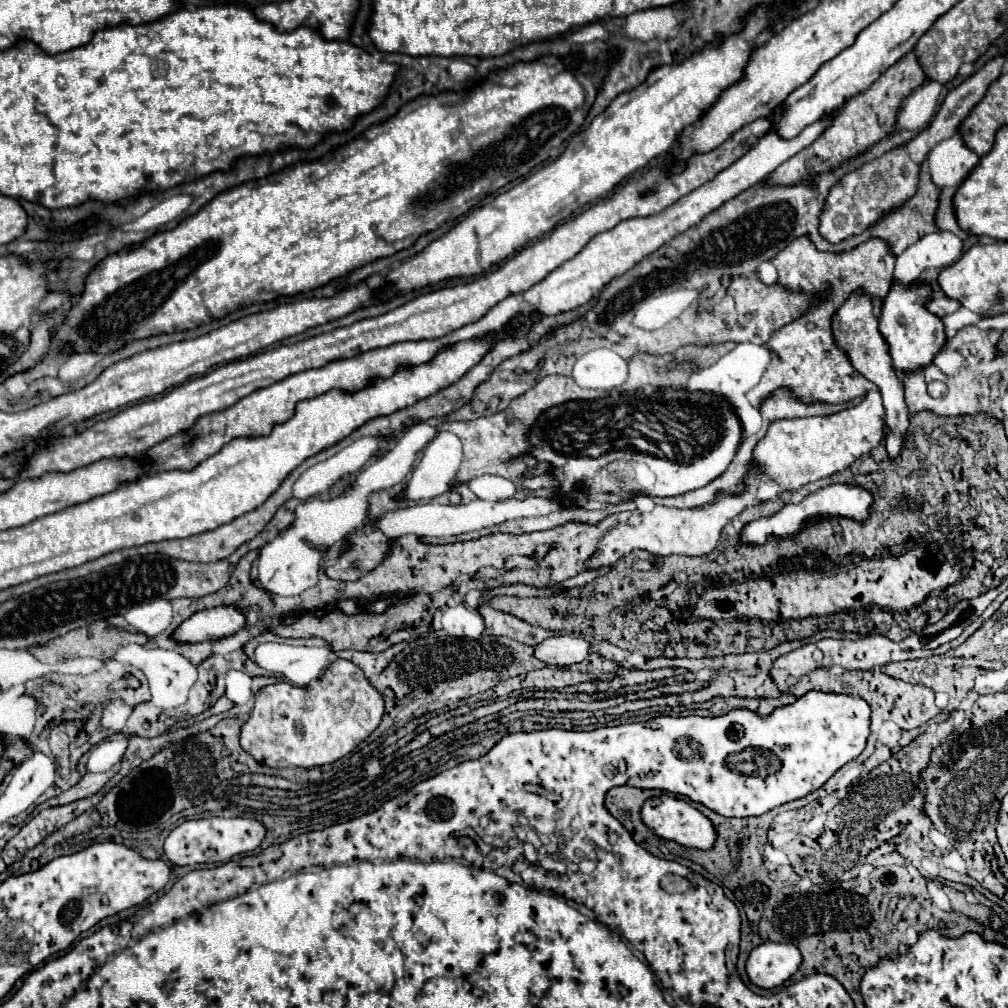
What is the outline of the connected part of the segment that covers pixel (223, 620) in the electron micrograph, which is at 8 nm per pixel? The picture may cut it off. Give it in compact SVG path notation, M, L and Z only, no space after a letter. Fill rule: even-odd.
M218 606L212 610L200 610L184 620L172 634L178 642L202 642L218 640L236 634L246 628L246 618L234 606Z

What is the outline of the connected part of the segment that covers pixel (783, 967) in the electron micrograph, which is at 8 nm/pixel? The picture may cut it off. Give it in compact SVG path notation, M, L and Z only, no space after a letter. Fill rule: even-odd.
M764 942L756 946L746 962L752 984L760 988L776 988L786 982L802 964L802 954L794 944Z

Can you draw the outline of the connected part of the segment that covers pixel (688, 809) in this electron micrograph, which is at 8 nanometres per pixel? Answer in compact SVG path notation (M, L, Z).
M658 796L658 798L650 798L644 802L644 824L650 826L660 838L666 840L674 840L682 846L694 846L694 848L710 848L714 844L716 838L716 830L712 826L712 822L700 812L696 810L690 802L680 800L680 798L672 798L672 796Z

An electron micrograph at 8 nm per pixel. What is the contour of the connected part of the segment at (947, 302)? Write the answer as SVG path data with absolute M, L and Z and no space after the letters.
M932 298L926 308L928 308L932 314L936 314L936 316L942 318L942 316L948 316L948 314L960 310L962 304L958 304L958 300L950 300L950 298Z

